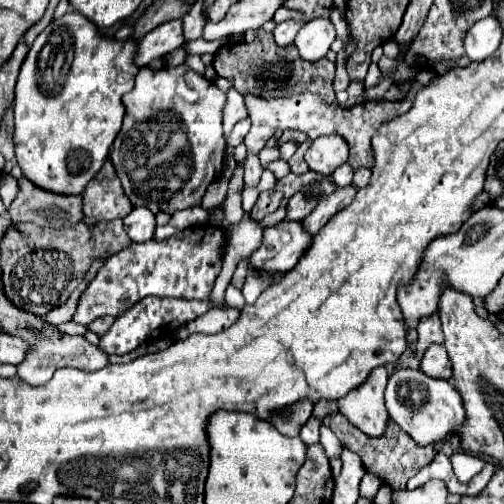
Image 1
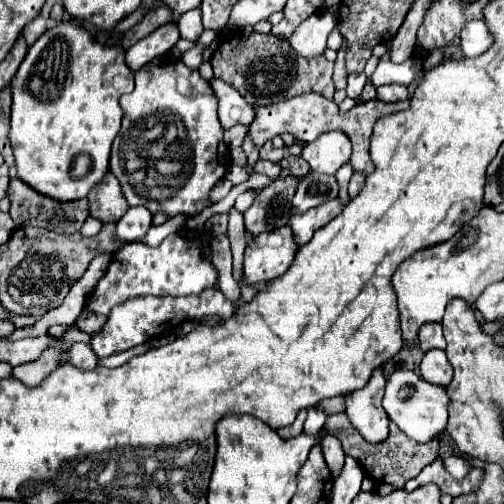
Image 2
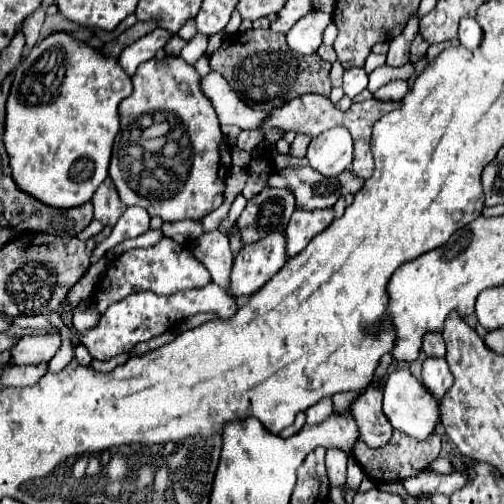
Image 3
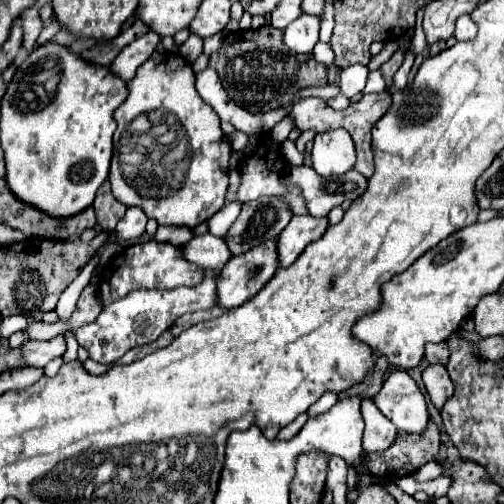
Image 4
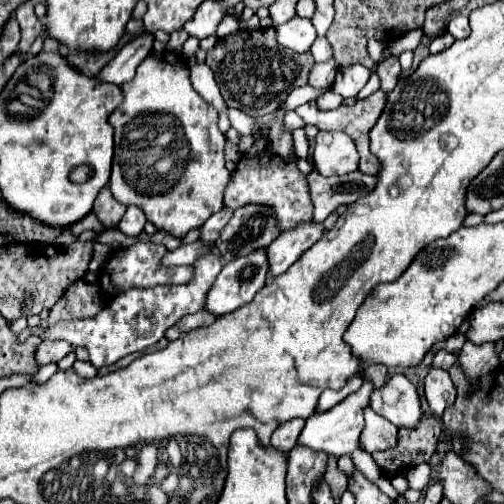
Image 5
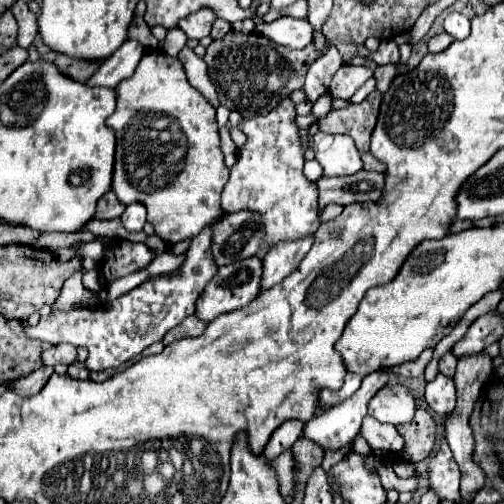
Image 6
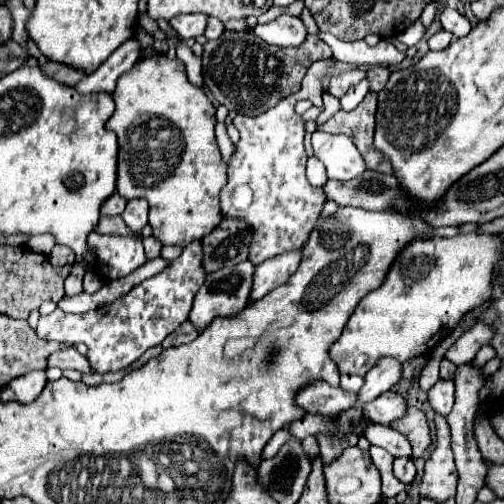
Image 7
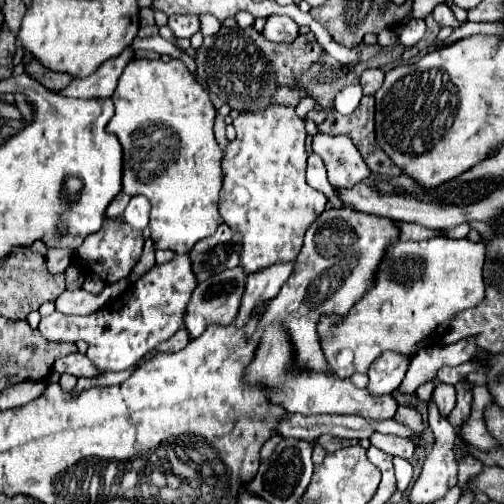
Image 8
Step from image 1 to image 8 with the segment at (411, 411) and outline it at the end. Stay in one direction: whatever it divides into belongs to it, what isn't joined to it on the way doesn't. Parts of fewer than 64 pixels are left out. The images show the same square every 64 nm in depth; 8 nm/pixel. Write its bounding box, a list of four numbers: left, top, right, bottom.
[248,328,398,420]

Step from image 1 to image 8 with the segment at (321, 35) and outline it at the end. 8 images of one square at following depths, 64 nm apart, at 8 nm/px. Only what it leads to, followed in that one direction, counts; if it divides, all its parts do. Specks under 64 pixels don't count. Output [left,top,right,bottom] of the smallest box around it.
[262,16,300,44]

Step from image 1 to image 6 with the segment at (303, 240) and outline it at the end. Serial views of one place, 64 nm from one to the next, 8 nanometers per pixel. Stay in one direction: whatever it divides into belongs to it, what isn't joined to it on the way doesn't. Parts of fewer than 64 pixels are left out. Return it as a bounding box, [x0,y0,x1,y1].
[196,256,262,322]

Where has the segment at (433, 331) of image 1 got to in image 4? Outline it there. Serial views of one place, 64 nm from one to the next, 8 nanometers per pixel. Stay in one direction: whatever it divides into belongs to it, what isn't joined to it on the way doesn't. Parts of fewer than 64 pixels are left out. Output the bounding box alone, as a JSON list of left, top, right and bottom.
[426,342,448,364]

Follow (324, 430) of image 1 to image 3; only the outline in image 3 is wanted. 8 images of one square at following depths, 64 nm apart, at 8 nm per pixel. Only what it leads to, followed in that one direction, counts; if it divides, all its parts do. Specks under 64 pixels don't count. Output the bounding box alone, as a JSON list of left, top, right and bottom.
[326,450,348,486]

